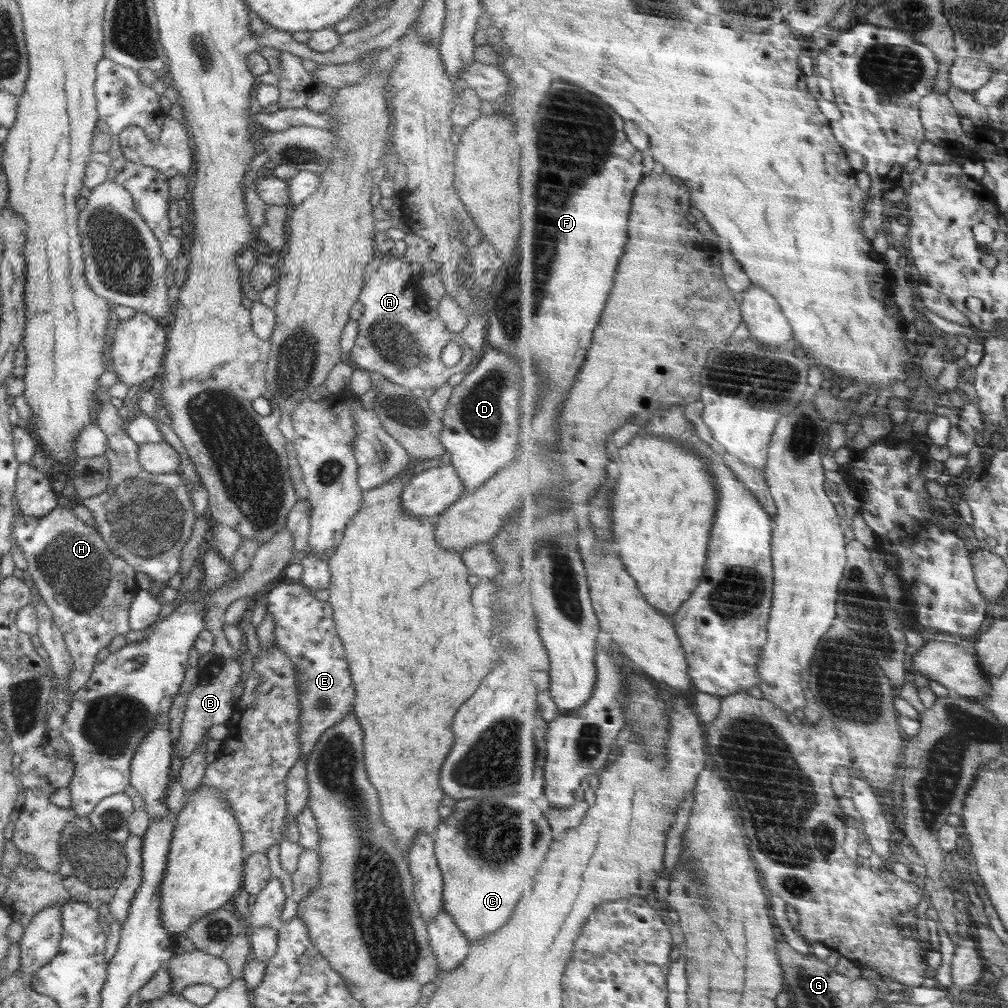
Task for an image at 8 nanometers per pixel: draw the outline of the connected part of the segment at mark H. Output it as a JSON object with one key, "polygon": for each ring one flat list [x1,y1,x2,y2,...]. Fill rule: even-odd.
{"polygon":[[61,503,52,512,42,515,42,518,32,518,32,515,21,513,13,521,16,545,21,548,28,563,27,581,34,591,44,599,46,607,52,611,54,624,62,631,65,645,69,650,73,668,67,680,67,695,69,703,73,694,82,688,92,674,96,656,100,650,108,647,114,636,125,635,129,627,129,609,134,596,139,592,136,582,136,572,121,556,116,556,105,544,96,529,79,520,71,508]]}

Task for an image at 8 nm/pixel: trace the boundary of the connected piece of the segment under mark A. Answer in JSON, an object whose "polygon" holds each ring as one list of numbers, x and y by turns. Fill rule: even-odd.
{"polygon":[[377,256,368,264,362,292,359,296,365,311,358,320,358,334,355,345,350,352,350,363,356,368,368,370,370,373,379,372,383,377,391,380,394,384,398,384,398,386,410,390,422,388,426,392,427,390,431,392,448,383,452,375,471,369,477,358,466,341,460,336,460,333,449,331,444,321,439,317,438,311,430,307,423,292,420,292,417,287,418,280,419,274,412,269,407,260,401,258,388,259],[450,341,460,345,462,357,457,365,448,367,442,363,440,354]]}

